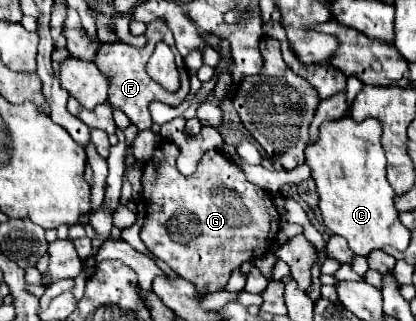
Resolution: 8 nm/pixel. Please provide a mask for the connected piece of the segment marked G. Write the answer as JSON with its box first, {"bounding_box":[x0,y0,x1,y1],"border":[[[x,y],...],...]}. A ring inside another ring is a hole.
{"bounding_box":[140,141,280,295],"border":[[[162,141],[152,159],[144,165],[142,185],[146,203],[146,221],[140,229],[140,239],[144,245],[162,261],[166,261],[174,273],[188,279],[200,295],[222,291],[230,279],[230,273],[240,267],[242,261],[256,261],[274,243],[274,235],[280,229],[280,215],[270,199],[270,195],[258,185],[250,183],[240,167],[236,167],[220,151],[206,151],[198,163],[196,173],[182,175],[176,167],[180,149],[176,143]]]}

